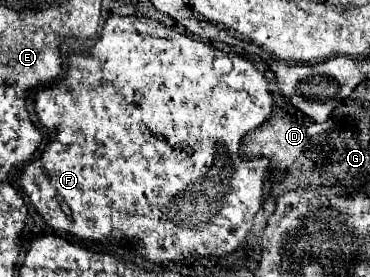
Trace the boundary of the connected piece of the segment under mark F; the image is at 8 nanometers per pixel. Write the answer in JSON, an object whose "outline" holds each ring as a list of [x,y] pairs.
{"outline":[[[109,17],[109,29],[107,29],[107,55],[109,59],[101,59],[103,63],[103,79],[97,77],[97,59],[95,59],[95,45],[89,51],[89,55],[75,55],[71,53],[71,67],[65,73],[65,77],[47,89],[41,89],[37,93],[35,111],[39,115],[39,123],[49,129],[47,145],[39,159],[31,161],[17,177],[17,183],[27,193],[33,207],[43,215],[45,223],[57,231],[71,233],[79,237],[81,241],[101,241],[111,235],[123,235],[127,241],[137,241],[129,245],[120,240],[120,245],[106,246],[107,253],[126,257],[134,260],[135,255],[145,257],[149,261],[179,261],[187,255],[225,255],[229,251],[235,251],[237,245],[243,241],[247,231],[253,225],[253,215],[261,207],[261,195],[263,195],[263,179],[269,169],[269,159],[243,159],[239,157],[239,143],[245,133],[259,127],[273,111],[273,97],[269,91],[269,85],[263,77],[263,73],[253,65],[251,61],[235,55],[225,53],[221,49],[215,49],[211,45],[205,45],[203,41],[195,41],[187,35],[177,33],[171,27],[163,27],[147,17]]]}

